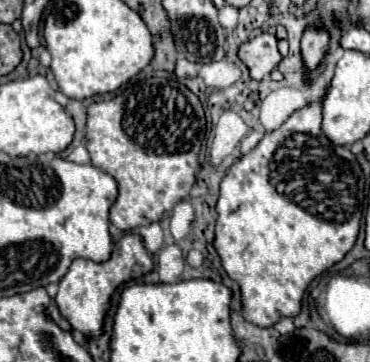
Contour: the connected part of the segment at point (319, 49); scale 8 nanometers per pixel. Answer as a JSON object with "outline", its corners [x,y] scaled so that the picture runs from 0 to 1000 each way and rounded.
{"outline":[[[832,77],[816,99],[816,160],[832,193],[849,193],[876,160],[886,138],[886,88],[876,77]]]}

